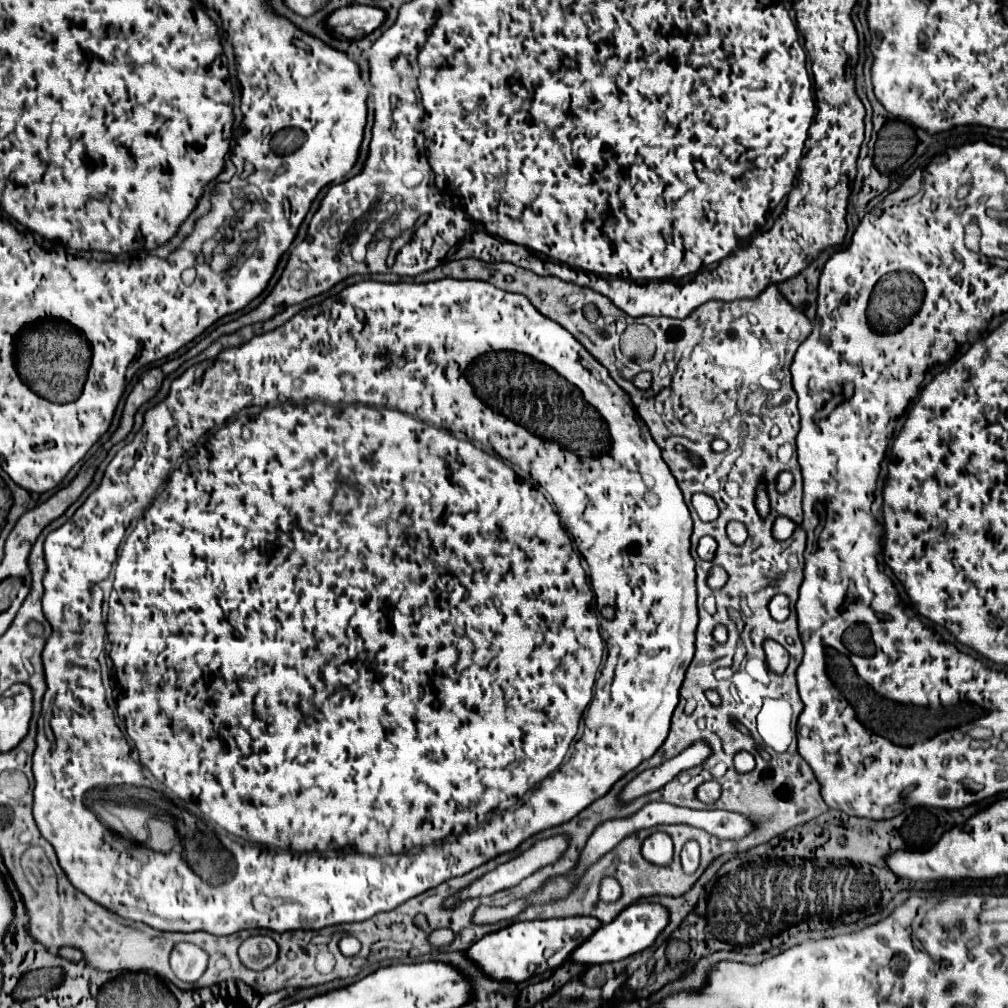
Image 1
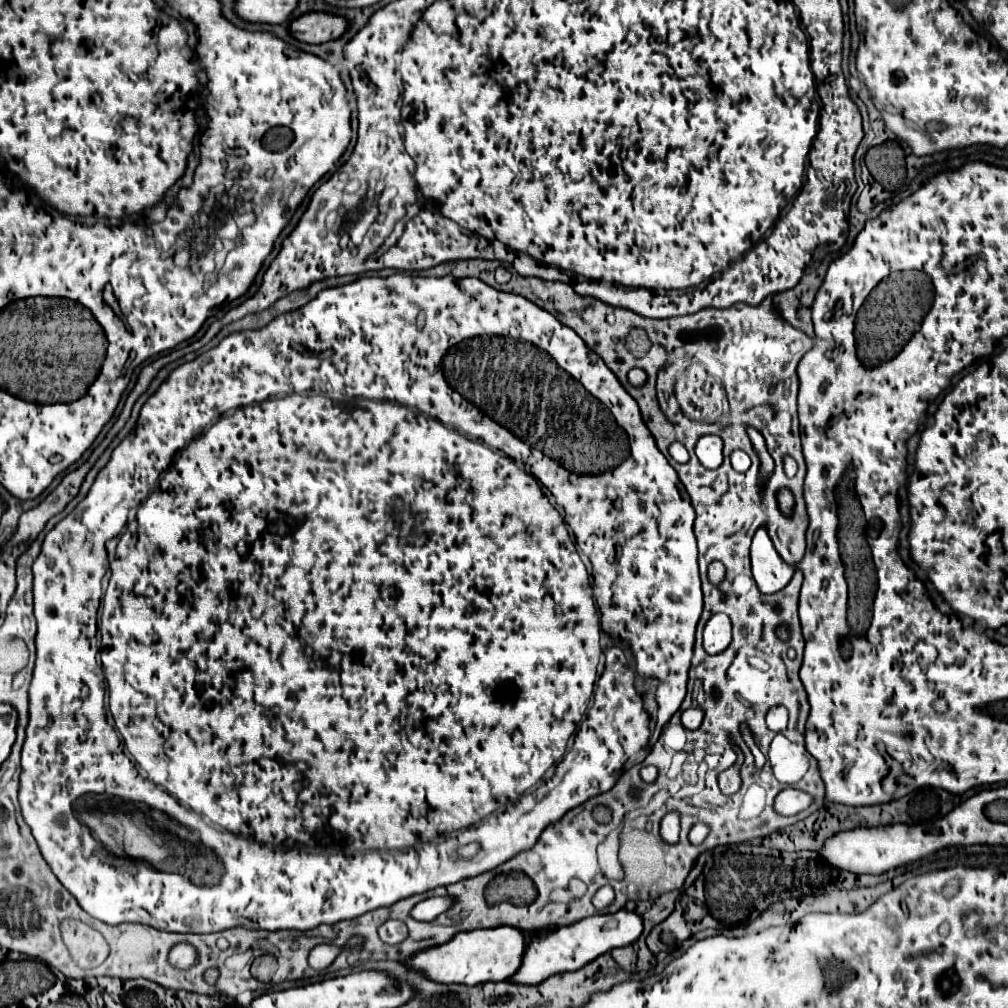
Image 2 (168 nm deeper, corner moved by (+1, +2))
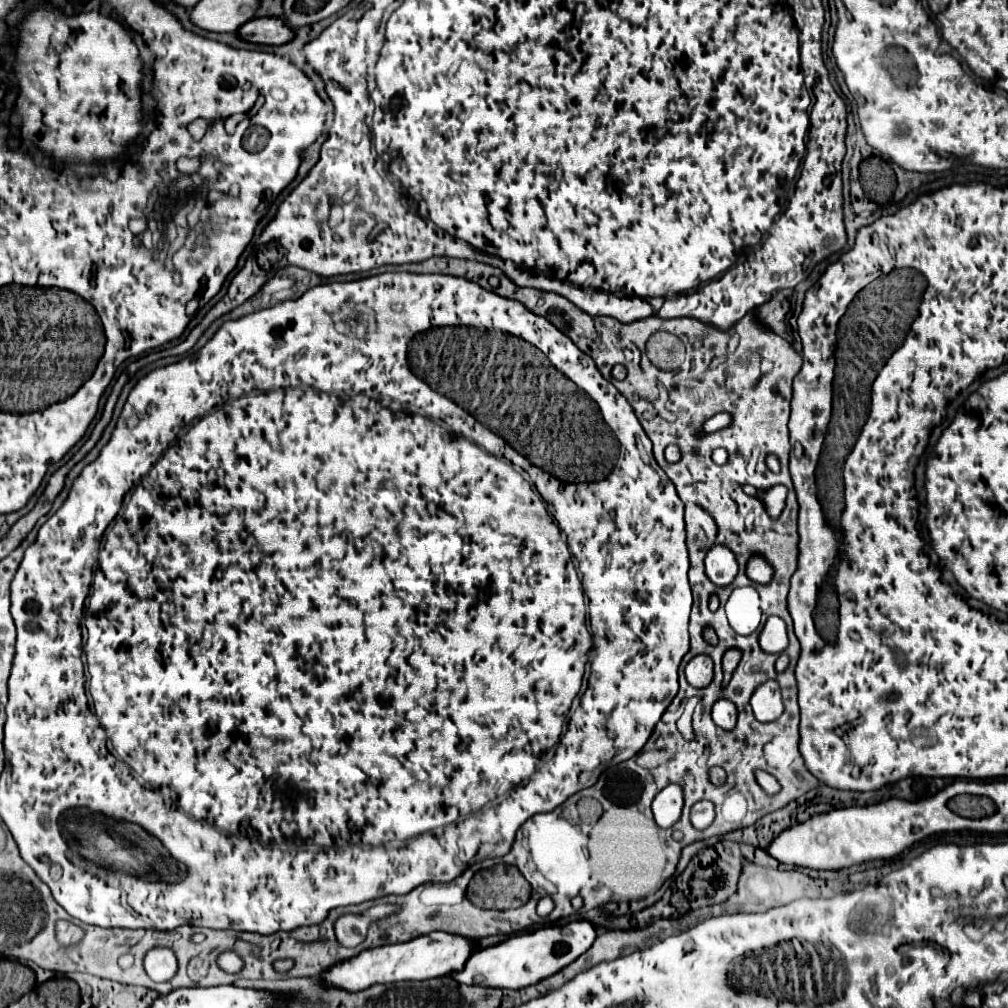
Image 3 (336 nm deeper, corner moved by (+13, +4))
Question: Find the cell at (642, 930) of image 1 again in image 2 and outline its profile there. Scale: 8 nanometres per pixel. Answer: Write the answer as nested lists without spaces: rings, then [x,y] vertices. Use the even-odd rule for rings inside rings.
[[[620,909],[618,913],[610,913],[610,915],[586,917],[568,927],[558,927],[556,931],[550,931],[542,937],[534,937],[534,941],[526,945],[522,955],[522,965],[512,977],[508,977],[508,983],[538,985],[552,975],[558,975],[564,971],[576,971],[584,967],[586,963],[594,961],[602,953],[634,943],[640,937],[640,933],[642,933],[642,919],[636,913],[630,913],[626,909]]]

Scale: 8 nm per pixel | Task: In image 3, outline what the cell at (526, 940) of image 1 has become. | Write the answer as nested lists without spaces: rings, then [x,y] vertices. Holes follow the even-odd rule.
[[[444,931],[420,935],[406,943],[382,945],[374,949],[362,951],[358,957],[334,965],[330,971],[322,973],[322,979],[328,985],[344,987],[348,991],[362,991],[364,987],[376,983],[394,983],[394,981],[426,981],[432,977],[444,977],[454,971],[462,971],[466,959],[470,959],[474,951],[474,941],[462,935],[450,935]]]

